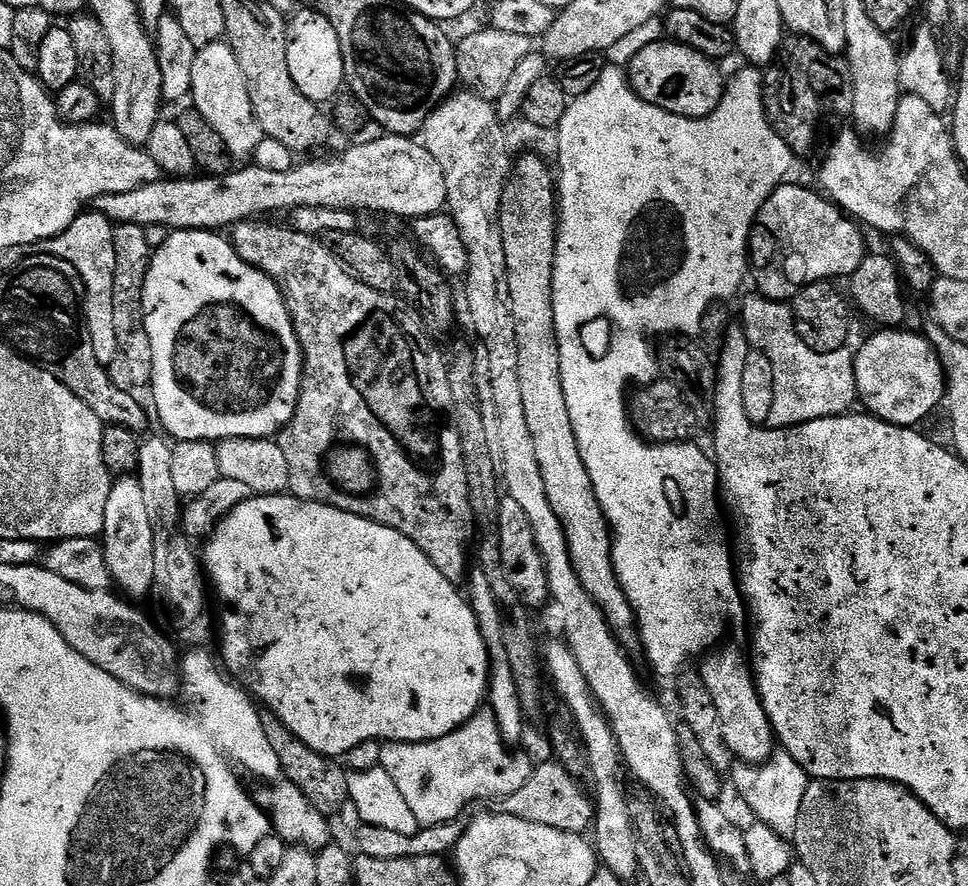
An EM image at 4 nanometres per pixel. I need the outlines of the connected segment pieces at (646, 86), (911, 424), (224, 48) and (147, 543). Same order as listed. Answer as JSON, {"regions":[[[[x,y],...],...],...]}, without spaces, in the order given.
{"regions":[[[[663,42],[648,44],[629,64],[626,64],[628,82],[638,96],[648,104],[658,106],[675,116],[700,120],[720,105],[726,87],[725,77],[720,77],[717,61],[707,60],[701,52],[684,44]]],[[[900,328],[876,330],[860,349],[855,349],[852,365],[859,403],[861,405],[864,403],[868,407],[865,409],[871,415],[899,428],[916,428],[936,407],[941,407],[945,399],[944,370],[931,342],[924,334],[919,331],[918,333],[904,331]]],[[[217,42],[199,49],[194,58],[194,74],[190,74],[190,82],[191,107],[200,112],[202,118],[214,126],[214,130],[218,130],[233,161],[251,161],[266,137],[256,121],[250,90],[246,90],[246,74],[242,74],[242,66],[238,66],[238,58],[231,46],[226,42]]],[[[121,475],[112,485],[110,498],[106,498],[102,547],[106,566],[112,575],[112,583],[125,597],[140,602],[147,592],[149,595],[153,591],[154,530],[150,526],[150,513],[146,510],[142,486],[135,475]]]]}

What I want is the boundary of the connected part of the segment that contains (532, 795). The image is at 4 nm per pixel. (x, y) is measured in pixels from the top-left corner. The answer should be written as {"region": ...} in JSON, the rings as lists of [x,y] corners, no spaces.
{"region":[[[558,762],[552,764],[537,763],[532,777],[514,795],[505,797],[503,811],[509,815],[518,815],[526,822],[538,822],[542,826],[554,826],[554,830],[563,832],[587,833],[593,827],[594,800],[580,789],[581,781],[572,776]]]}

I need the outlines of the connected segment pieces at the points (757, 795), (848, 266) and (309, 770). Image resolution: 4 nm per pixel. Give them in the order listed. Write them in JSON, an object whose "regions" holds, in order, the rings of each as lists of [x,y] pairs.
{"regions":[[[[780,750],[763,764],[733,763],[730,779],[737,794],[744,799],[745,806],[756,815],[754,817],[759,823],[772,828],[782,837],[795,837],[798,814],[802,810],[802,798],[810,777],[792,756]]],[[[791,182],[781,184],[766,198],[752,225],[748,237],[750,276],[760,287],[759,295],[769,300],[788,302],[808,284],[832,282],[835,276],[851,277],[858,263],[857,225],[813,188]]],[[[261,711],[260,721],[262,730],[266,730],[266,742],[270,742],[274,754],[278,754],[281,773],[291,784],[298,786],[298,790],[302,790],[302,794],[306,794],[308,801],[319,812],[333,814],[332,812],[338,811],[347,800],[349,803],[350,776],[345,765],[339,759],[323,756],[310,750],[310,746],[306,746],[306,742],[302,742],[293,732],[286,730],[284,723],[270,711]]]]}

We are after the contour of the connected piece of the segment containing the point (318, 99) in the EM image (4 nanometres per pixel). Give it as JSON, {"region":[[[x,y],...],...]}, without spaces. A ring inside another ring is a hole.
{"region":[[[300,10],[288,20],[286,62],[290,62],[290,78],[294,78],[294,86],[315,104],[327,105],[327,100],[335,101],[341,95],[346,84],[342,46],[338,42],[338,30],[334,30],[322,14]]]}

